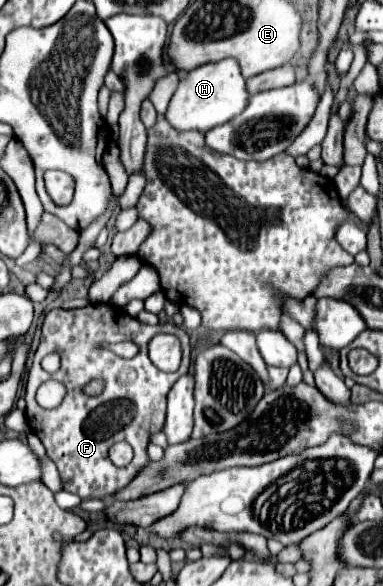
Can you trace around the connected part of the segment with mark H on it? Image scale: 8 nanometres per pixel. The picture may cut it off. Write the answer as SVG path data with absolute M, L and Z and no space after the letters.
M224 59L218 63L206 63L190 73L186 73L170 99L166 109L166 119L176 131L200 131L206 133L216 125L228 123L232 117L244 111L248 101L246 81L234 59Z

